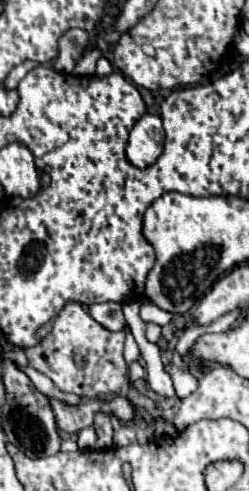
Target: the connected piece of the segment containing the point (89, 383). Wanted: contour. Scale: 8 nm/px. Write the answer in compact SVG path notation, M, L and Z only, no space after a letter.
M66 303L62 307L60 315L54 319L52 331L38 345L26 347L24 353L28 357L28 367L48 375L60 391L76 393L82 399L96 399L98 395L116 393L116 391L120 391L128 383L128 367L126 367L126 361L124 361L122 349L124 349L124 331L112 333L112 331L100 327L100 323L96 323L88 315L86 307L82 307L80 303Z

